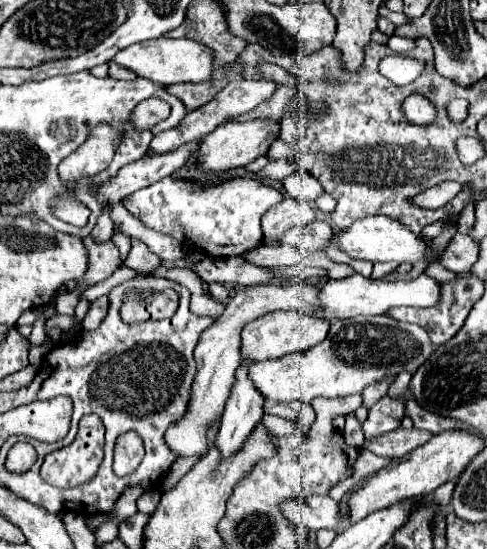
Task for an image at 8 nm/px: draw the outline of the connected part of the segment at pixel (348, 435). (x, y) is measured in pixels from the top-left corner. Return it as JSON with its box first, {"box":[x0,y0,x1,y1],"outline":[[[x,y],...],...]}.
{"box":[342,413,365,448],"outline":[[[353,413],[345,416],[345,426],[342,435],[348,445],[356,448],[361,448],[363,446],[365,437],[362,431],[362,424]]]}

